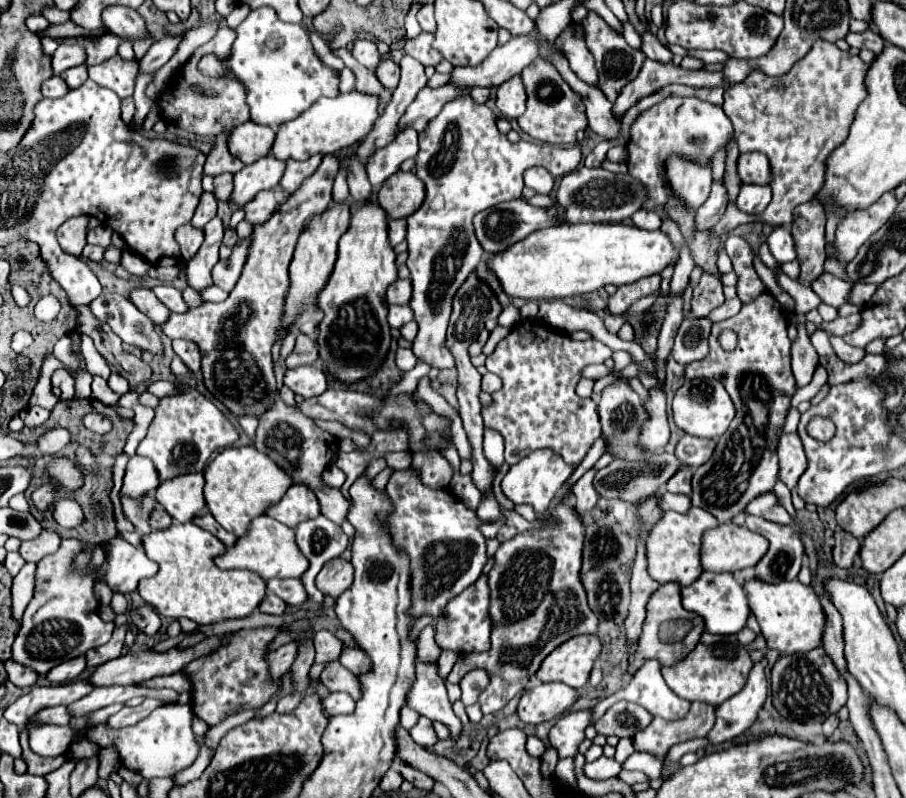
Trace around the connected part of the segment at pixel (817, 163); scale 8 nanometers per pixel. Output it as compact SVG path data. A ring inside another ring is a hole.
M817 40L805 58L797 60L793 68L779 78L769 78L753 72L745 82L725 90L725 114L735 128L735 142L739 152L763 152L771 164L771 204L759 216L749 216L729 202L725 216L713 228L717 240L729 234L739 224L753 220L769 224L791 224L793 210L809 202L823 188L825 160L849 136L857 106L865 100L865 72L867 64L859 56L839 50L833 42Z

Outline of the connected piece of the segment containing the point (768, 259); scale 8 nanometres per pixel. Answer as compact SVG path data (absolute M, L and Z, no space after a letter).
M764 242L760 248L759 248L759 256L763 263L768 266L773 273L776 275L778 270L778 262L775 260L775 258L772 256L772 254L769 251L768 245L766 242Z

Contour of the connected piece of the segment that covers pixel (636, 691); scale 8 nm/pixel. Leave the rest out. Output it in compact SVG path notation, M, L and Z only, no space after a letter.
M657 660L645 662L623 690L600 700L592 708L591 724L594 725L613 702L623 700L623 698L629 702L641 704L653 716L661 716L665 720L685 718L685 714L689 712L689 706L691 706L687 700L679 698L667 686L667 682L663 680L663 674L661 674L661 664Z

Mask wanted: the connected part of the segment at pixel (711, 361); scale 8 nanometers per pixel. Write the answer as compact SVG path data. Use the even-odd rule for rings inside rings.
M763 290L757 300L743 304L741 312L733 318L713 324L709 356L685 366L685 380L697 376L721 380L737 408L737 416L719 438L713 456L695 470L691 504L711 512L719 522L731 522L755 496L773 490L779 478L777 442L791 398L797 392L791 372L791 340L787 338L785 310L769 290ZM721 330L737 332L739 344L733 352L725 352L719 346L717 336Z

